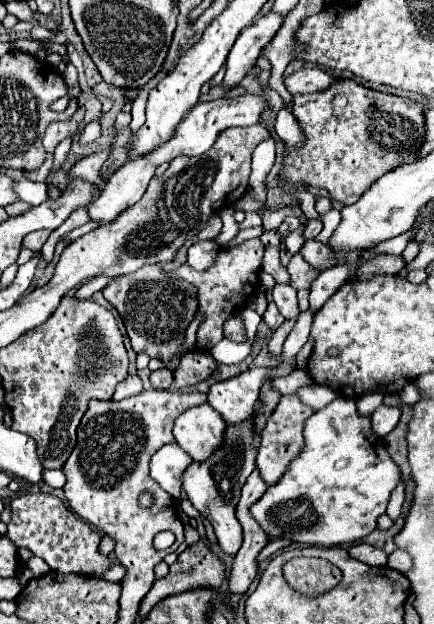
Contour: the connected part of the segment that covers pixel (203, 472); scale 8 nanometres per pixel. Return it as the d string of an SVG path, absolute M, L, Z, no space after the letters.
M245 420L245 424L227 426L225 444L217 450L217 456L211 456L205 464L191 464L183 476L183 490L187 492L189 502L205 520L213 524L219 546L229 556L235 556L243 544L243 528L235 518L235 506L247 476L255 470L255 456L253 420Z

